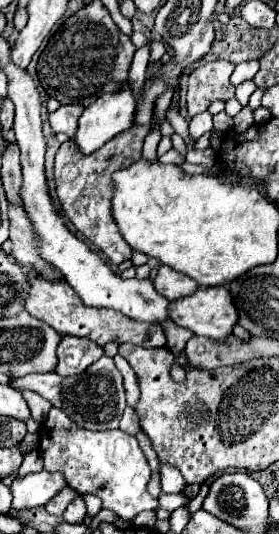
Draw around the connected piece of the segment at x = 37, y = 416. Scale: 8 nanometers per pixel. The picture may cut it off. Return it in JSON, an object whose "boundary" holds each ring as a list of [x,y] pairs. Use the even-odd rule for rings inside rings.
{"boundary":[[[25,390],[21,392],[24,399],[29,403],[29,407],[31,407],[31,413],[33,413],[33,419],[37,421],[37,423],[43,423],[43,417],[45,417],[45,413],[49,413],[49,407],[51,407],[51,403],[47,401],[47,399],[43,399],[39,393],[35,393],[35,391]]]}

